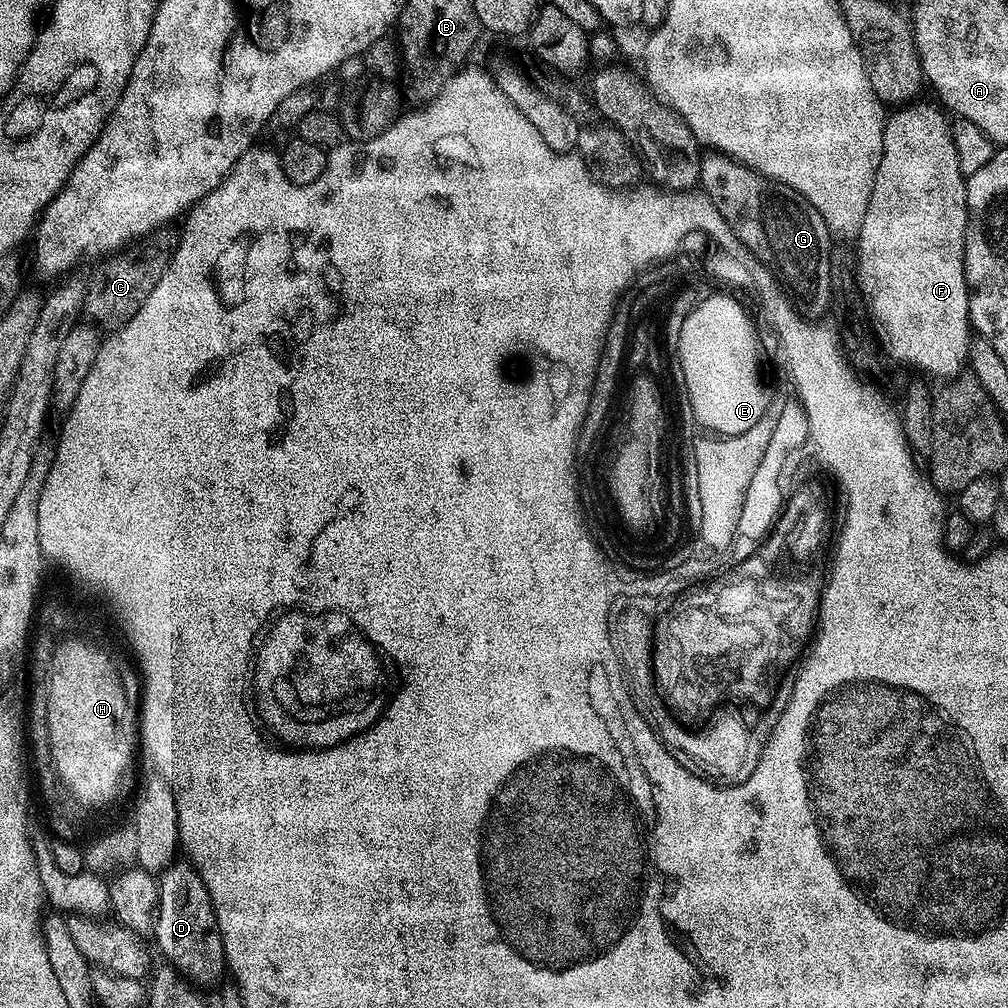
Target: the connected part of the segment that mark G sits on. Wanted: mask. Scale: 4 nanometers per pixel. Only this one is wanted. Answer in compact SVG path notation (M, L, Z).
M717 150L701 155L698 184L748 251L778 277L793 305L805 317L820 318L816 316L822 315L827 308L829 311L834 236L822 214L818 214L818 210L814 210L798 190L779 184L777 180L755 172Z

